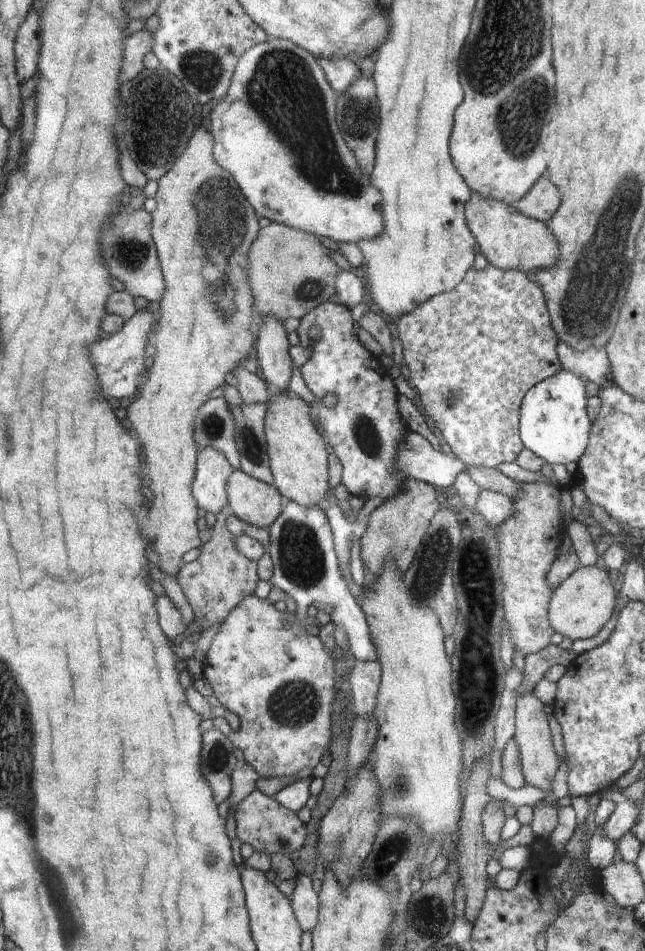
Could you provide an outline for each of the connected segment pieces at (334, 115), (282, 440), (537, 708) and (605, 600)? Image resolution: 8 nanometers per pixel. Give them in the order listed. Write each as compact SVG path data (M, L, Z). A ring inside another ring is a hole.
M269 38L263 43L255 44L248 50L247 54L240 59L237 73L231 91L223 102L212 105L210 111L212 114L212 130L215 134L215 157L216 160L227 168L240 183L244 195L250 201L252 208L259 217L268 218L272 223L280 223L287 227L306 231L307 233L332 238L337 243L357 244L359 241L369 241L377 239L385 230L385 220L383 216L383 196L370 180L370 176L364 176L360 164L357 163L356 156L348 146L347 141L343 139L342 128L338 123L338 94L328 82L326 73L320 66L312 53L307 49L294 44L288 39Z
M292 391L276 393L267 404L266 439L267 452L270 454L273 485L290 501L298 504L318 505L329 492L328 488L328 452L322 434L316 430L310 406L304 399Z
M532 691L522 693L515 702L515 731L513 737L517 740L521 754L523 775L526 784L541 788L545 793L550 790L552 777L558 768L558 758L552 748L550 728L544 714L544 703Z
M600 563L578 567L566 580L554 590L548 607L549 625L555 632L567 636L570 640L592 638L614 614L616 594L612 588L612 580Z

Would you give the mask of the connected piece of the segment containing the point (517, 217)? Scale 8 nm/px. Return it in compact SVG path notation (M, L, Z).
M474 193L466 204L466 219L479 241L481 254L493 267L525 272L551 269L560 256L559 242L548 224L526 217L513 205Z

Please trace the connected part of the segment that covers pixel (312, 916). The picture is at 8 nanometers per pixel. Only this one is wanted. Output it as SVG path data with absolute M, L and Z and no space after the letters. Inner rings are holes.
M298 871L293 893L290 896L291 907L295 911L296 920L299 921L300 928L304 933L311 933L317 925L319 911L319 896L312 887L312 879Z

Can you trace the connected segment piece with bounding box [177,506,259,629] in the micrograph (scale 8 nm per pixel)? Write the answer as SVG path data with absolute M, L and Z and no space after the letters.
M230 506L216 514L212 540L202 547L201 556L181 568L177 580L186 598L193 607L195 620L200 619L209 629L212 625L222 625L231 612L243 603L248 595L254 595L259 571L256 561L248 560L238 544L238 537L228 528L228 519L233 515Z

